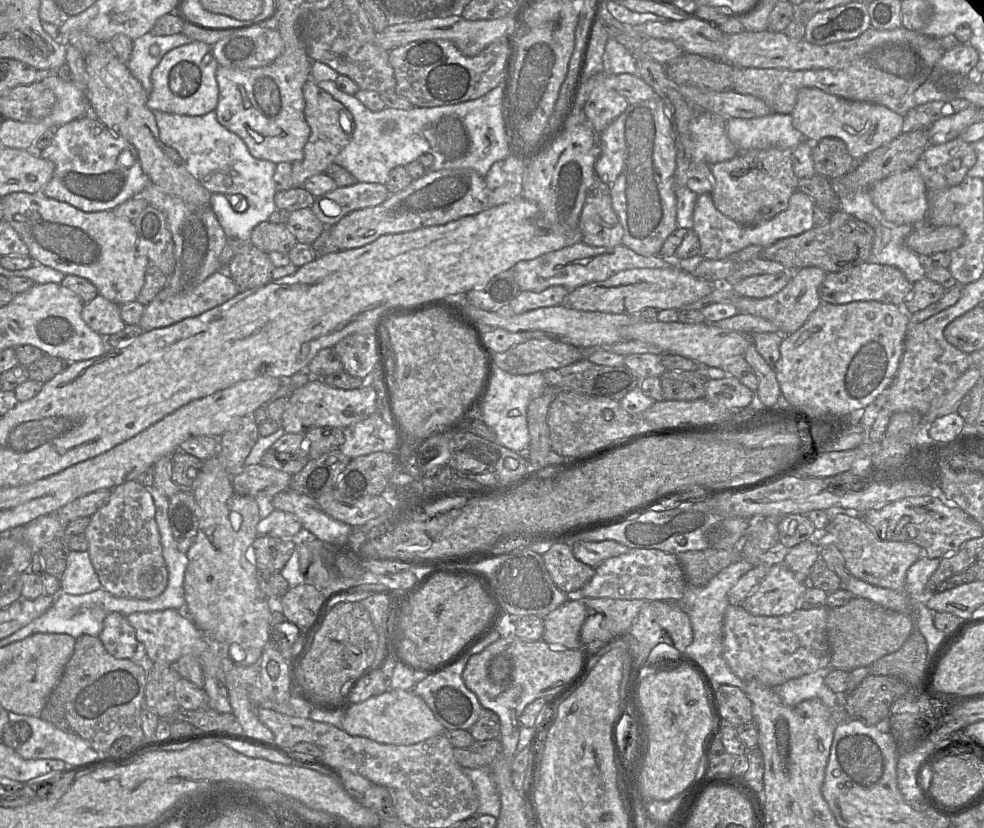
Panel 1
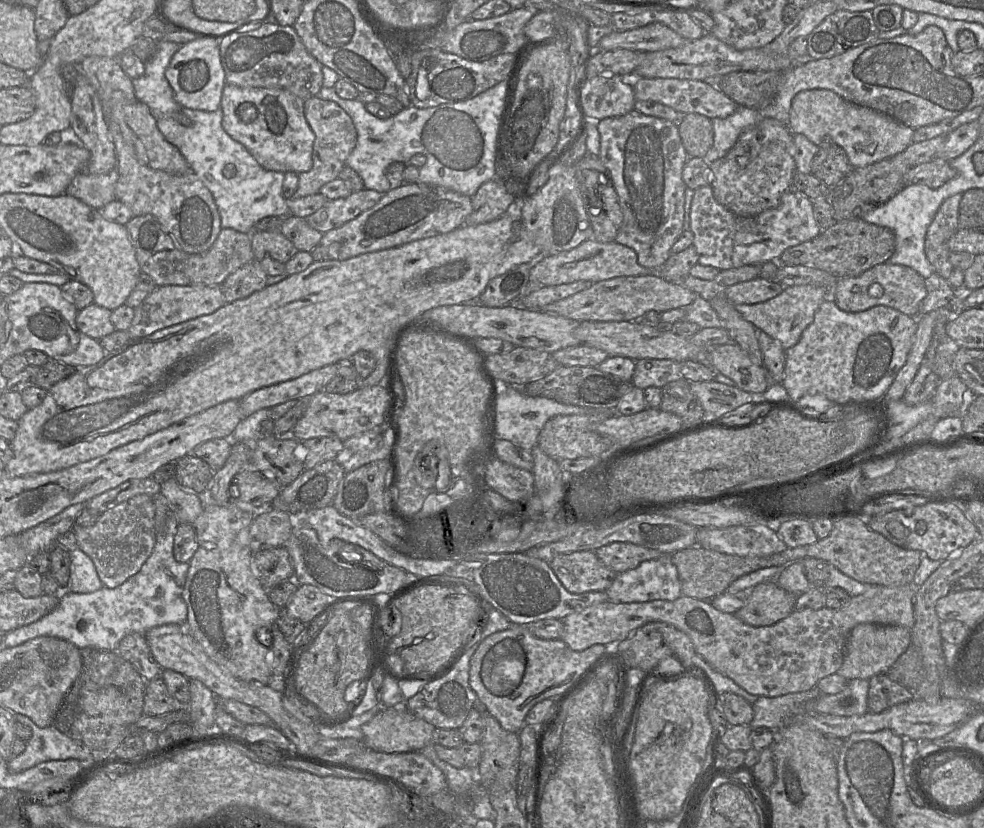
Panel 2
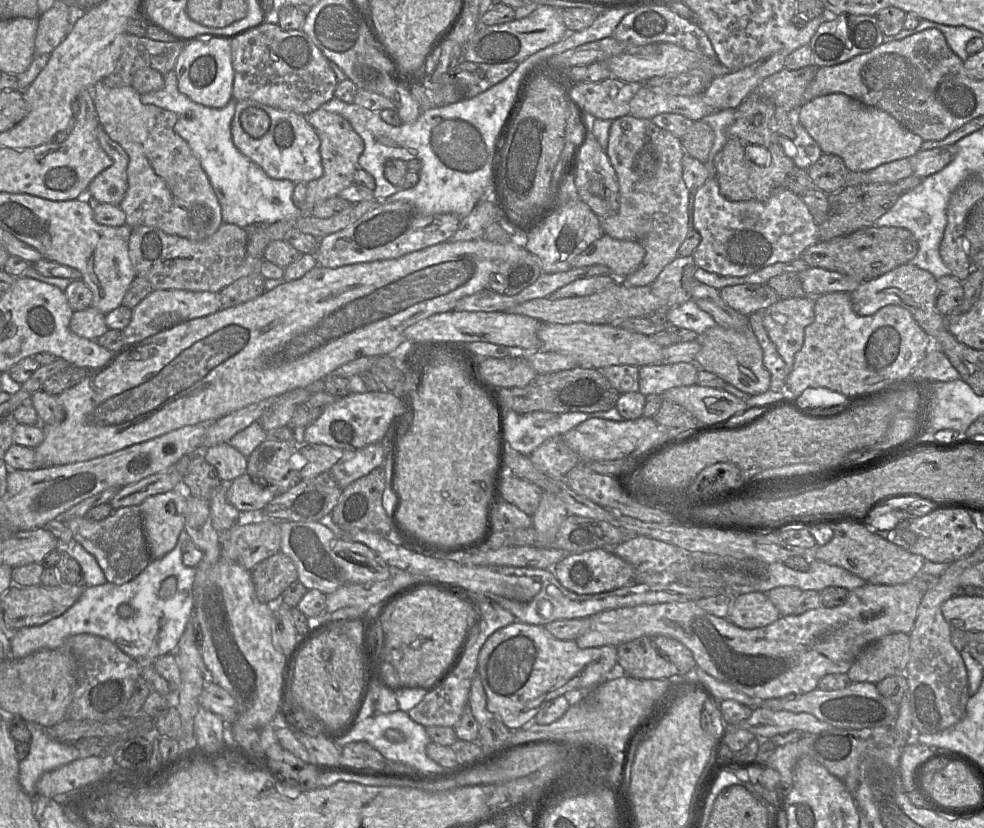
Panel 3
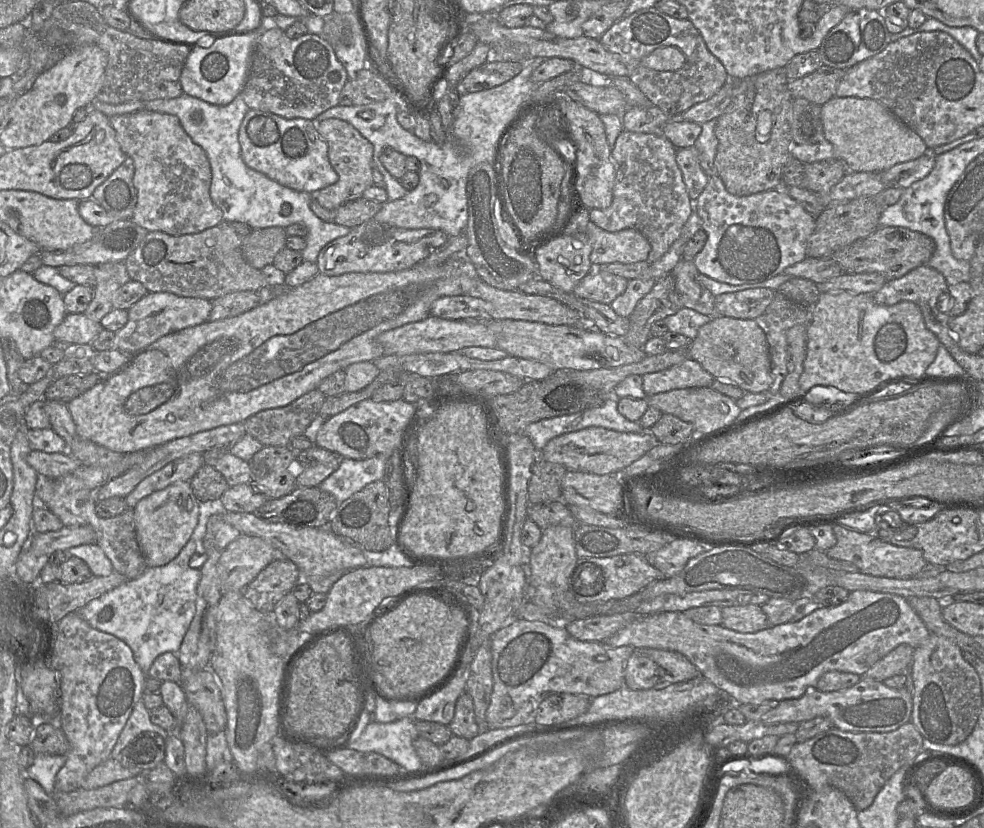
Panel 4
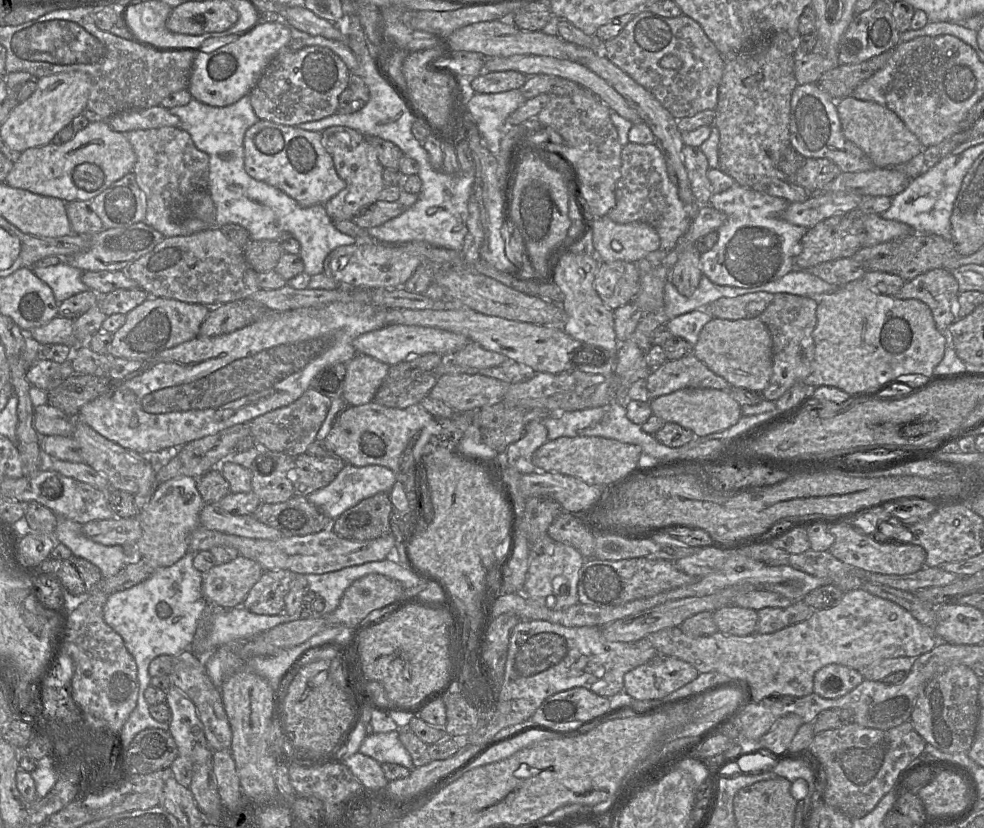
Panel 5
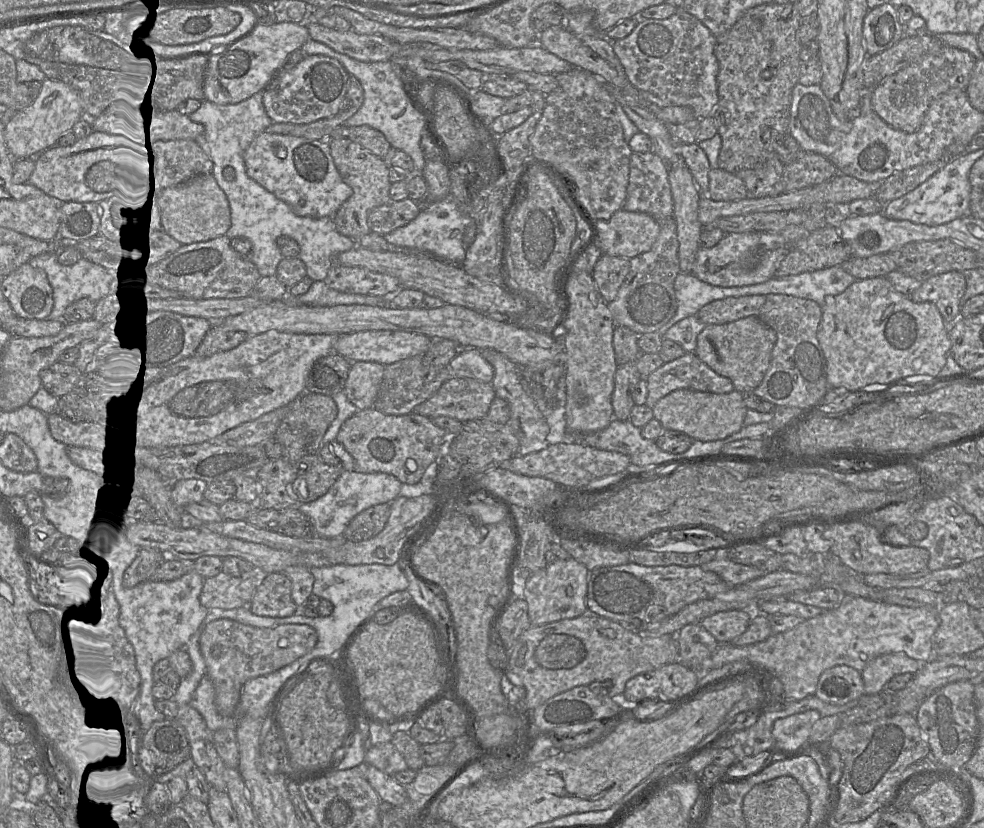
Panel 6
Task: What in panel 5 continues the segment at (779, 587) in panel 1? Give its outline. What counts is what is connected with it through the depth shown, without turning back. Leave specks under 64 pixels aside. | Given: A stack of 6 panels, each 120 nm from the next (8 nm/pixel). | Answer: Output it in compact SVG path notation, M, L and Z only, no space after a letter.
M729 605L713 612L718 631L726 635L747 636L755 633L758 622L757 611Z

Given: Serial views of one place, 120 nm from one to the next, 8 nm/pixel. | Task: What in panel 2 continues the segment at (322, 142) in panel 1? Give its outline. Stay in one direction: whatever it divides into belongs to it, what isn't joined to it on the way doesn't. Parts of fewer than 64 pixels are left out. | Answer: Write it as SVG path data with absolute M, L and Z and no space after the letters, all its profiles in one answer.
M319 96L311 97L304 101L304 115L315 135L313 166L307 172L297 173L298 188L292 198L319 193L324 184L338 178L357 142L357 130L352 118L337 103Z

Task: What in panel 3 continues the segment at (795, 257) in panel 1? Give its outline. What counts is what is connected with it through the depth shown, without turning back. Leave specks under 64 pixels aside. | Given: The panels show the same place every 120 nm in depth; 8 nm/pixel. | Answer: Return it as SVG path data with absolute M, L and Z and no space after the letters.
M872 225L830 241L818 241L808 247L800 258L809 267L839 272L862 282L877 278L900 265L910 264L917 252L918 242L909 230L902 227Z

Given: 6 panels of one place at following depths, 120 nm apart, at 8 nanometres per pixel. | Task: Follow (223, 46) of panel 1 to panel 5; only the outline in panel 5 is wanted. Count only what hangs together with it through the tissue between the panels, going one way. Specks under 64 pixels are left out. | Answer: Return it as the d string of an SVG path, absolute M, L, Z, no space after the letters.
M305 46L299 51L282 48L269 62L250 91L252 109L259 120L285 126L317 121L337 112L340 94L348 87L350 71L330 49Z

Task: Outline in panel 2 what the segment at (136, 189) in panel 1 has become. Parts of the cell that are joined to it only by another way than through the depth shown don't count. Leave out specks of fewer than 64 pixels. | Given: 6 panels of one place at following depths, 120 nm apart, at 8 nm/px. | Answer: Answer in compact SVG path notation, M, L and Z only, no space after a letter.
M87 171L78 173L69 184L66 194L79 199L95 209L102 209L115 200L115 188L118 171L107 174L90 174Z

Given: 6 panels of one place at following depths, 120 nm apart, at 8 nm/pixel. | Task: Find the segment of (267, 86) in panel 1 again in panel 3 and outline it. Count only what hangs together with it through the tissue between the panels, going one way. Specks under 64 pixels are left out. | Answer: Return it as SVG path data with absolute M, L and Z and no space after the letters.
M239 101L231 123L235 147L274 179L307 183L323 175L320 139L306 116L255 101Z

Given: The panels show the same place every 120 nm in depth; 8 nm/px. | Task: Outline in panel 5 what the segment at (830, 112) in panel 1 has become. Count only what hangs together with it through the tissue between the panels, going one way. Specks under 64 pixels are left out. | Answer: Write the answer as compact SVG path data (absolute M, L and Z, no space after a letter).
M852 96L836 103L843 135L857 145L877 168L901 167L924 149L905 123L887 107Z

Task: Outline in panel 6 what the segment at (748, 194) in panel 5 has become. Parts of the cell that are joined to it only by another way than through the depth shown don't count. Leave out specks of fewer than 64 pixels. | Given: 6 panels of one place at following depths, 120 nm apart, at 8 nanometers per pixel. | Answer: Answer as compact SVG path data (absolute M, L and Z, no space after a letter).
M730 233L709 249L699 249L692 274L703 282L717 287L743 287L767 282L775 277L780 262L792 246L768 249L763 244L762 233Z

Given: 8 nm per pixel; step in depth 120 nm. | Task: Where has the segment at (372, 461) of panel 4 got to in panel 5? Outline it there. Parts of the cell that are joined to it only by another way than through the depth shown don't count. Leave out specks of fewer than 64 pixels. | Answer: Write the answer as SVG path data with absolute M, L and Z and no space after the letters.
M346 463L336 478L326 487L307 496L308 500L319 507L331 520L337 519L343 512L355 506L365 498L380 492L389 493L396 482L396 474L381 465L354 466Z

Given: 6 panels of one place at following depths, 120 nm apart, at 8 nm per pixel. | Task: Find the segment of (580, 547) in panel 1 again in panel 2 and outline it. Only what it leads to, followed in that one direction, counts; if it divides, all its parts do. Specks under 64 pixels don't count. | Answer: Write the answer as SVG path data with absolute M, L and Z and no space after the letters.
M614 542L598 548L595 553L599 560L615 573L636 568L646 560L671 555L628 542Z

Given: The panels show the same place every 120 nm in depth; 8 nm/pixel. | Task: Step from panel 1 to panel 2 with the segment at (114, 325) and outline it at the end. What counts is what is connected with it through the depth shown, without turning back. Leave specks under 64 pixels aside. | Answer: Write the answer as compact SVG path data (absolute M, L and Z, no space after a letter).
M94 302L78 311L77 329L83 334L99 340L113 333L115 327L111 321L112 311Z

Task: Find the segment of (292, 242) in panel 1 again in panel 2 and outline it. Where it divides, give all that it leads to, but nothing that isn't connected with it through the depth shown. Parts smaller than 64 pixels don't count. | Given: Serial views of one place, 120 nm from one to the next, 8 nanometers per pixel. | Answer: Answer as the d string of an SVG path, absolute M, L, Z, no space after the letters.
M253 231L251 247L254 257L258 260L270 257L279 262L288 262L297 252L297 248L280 231Z

